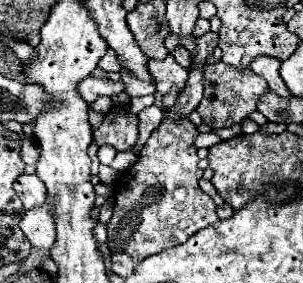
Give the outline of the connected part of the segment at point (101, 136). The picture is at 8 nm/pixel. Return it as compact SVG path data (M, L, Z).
M120 112L114 118L104 116L104 122L98 130L94 130L94 140L102 144L110 144L116 150L130 150L138 140L138 118L130 112Z

